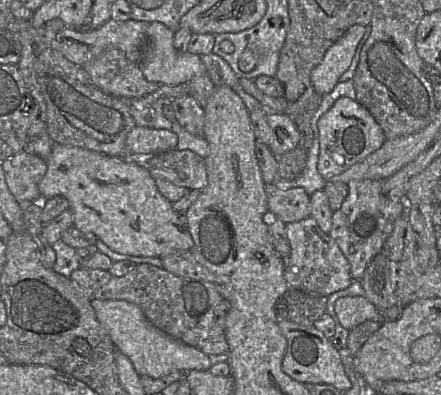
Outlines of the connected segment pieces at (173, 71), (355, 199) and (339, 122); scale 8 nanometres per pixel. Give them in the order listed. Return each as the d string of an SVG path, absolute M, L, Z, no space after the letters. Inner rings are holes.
M149 23L146 48L138 63L145 79L161 85L178 85L188 83L196 76L207 75L200 56L178 51L173 39L174 31L165 24Z
M352 180L348 194L340 208L332 213L331 229L328 235L336 242L350 266L353 280L360 280L368 263L380 251L391 233L395 221L412 205L405 199L391 200L381 189L382 180Z
M338 98L317 122L319 154L317 170L324 180L340 174L376 151L385 141L384 133L370 112L356 100Z

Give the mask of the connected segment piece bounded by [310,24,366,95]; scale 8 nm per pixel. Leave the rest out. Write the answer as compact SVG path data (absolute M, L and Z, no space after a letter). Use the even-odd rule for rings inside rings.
M353 25L325 53L322 61L311 71L311 83L316 93L327 94L349 68L366 26Z

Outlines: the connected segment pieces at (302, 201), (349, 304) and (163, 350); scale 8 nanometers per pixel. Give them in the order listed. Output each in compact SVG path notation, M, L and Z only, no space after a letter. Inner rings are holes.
M266 183L265 193L270 216L284 223L310 216L310 196L302 187L281 189L272 183Z
M363 296L340 297L335 302L334 310L340 324L347 330L368 320L384 322L377 308Z
M94 299L91 305L101 325L108 332L115 348L127 356L139 376L157 379L174 371L187 373L191 370L209 370L208 355L195 347L175 339L152 325L142 310L125 300Z

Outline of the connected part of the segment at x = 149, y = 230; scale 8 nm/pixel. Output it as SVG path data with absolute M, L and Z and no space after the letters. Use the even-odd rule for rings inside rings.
M54 143L52 151L47 160L47 171L39 183L39 191L43 198L51 198L57 195L64 196L69 202L69 208L73 212L74 226L85 233L93 233L98 239L103 241L111 250L133 256L163 257L177 250L191 250L193 240L187 229L183 215L177 213L172 203L165 198L158 190L155 179L149 172L144 163L136 160L124 159L123 157L110 156L101 152L79 148L75 146L66 146L60 143Z

